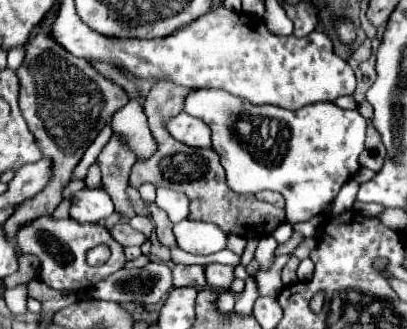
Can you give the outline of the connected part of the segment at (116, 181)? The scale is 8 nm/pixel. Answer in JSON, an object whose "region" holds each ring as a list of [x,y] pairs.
{"region":[[[116,136],[110,138],[110,142],[104,146],[104,150],[98,156],[104,190],[112,196],[116,210],[122,212],[126,220],[130,220],[134,216],[134,210],[132,210],[128,194],[126,194],[128,176],[130,176],[134,162],[136,162],[134,154],[120,140],[116,140]]]}

